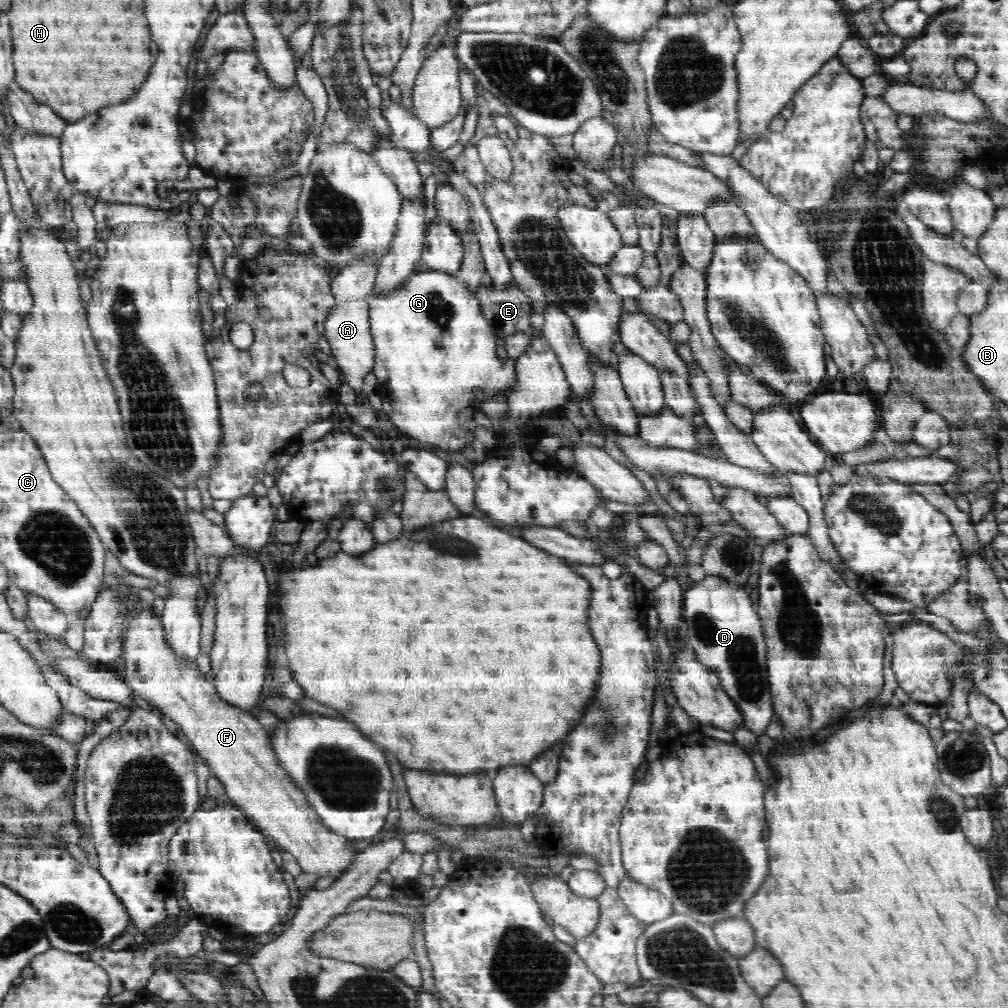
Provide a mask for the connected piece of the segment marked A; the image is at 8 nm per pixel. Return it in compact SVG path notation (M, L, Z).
M367 301L337 303L326 319L324 335L330 344L344 382L348 383L358 395L362 392L364 377L372 372L375 366L375 344L371 335L370 308Z

